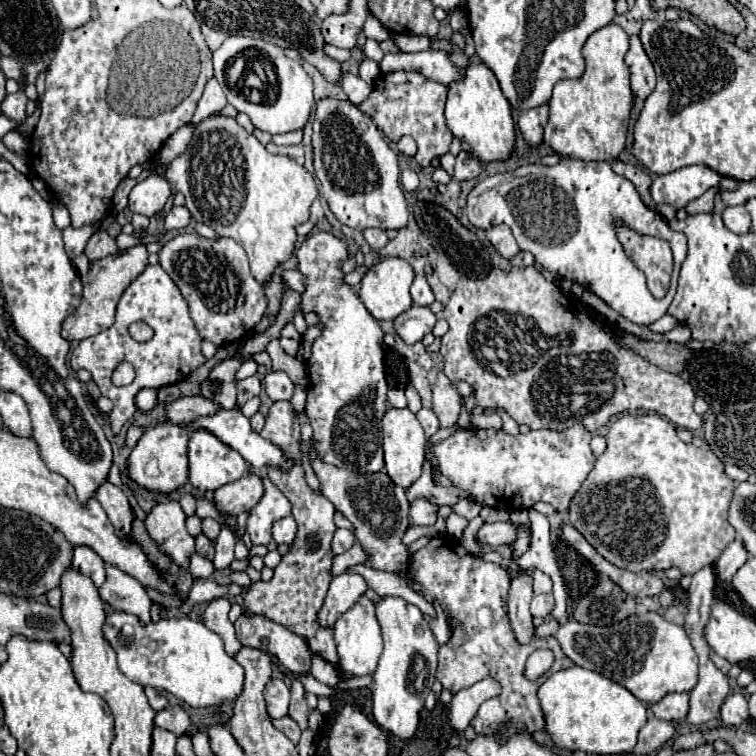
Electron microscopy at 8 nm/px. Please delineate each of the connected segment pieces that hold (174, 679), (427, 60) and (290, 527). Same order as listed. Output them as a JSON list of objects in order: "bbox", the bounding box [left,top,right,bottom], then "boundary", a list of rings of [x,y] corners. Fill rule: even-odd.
[{"bbox":[102,612,244,708],"boundary":[[[108,612],[102,626],[104,640],[118,656],[118,668],[142,686],[162,688],[194,708],[232,704],[242,694],[244,668],[224,652],[222,638],[192,618],[152,622],[140,626],[138,618],[126,612]]]},{"bbox":[380,50,460,86],"boundary":[[[424,50],[424,52],[414,52],[414,54],[386,54],[380,70],[384,74],[404,70],[404,72],[420,72],[428,80],[440,82],[448,86],[452,80],[460,80],[460,68],[456,68],[448,54],[442,50]]]},{"bbox":[272,516,296,544],"boundary":[[[288,516],[288,518],[278,520],[278,522],[274,524],[274,528],[272,528],[272,534],[274,534],[274,540],[276,540],[278,544],[282,544],[282,542],[292,544],[292,540],[296,538],[296,522],[294,522],[294,518]]]}]

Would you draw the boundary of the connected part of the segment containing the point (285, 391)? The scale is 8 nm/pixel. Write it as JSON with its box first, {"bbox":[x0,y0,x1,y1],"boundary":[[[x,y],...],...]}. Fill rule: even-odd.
{"bbox":[264,372,294,400],"boundary":[[[268,372],[264,378],[264,390],[270,400],[290,400],[294,394],[294,384],[284,372]]]}

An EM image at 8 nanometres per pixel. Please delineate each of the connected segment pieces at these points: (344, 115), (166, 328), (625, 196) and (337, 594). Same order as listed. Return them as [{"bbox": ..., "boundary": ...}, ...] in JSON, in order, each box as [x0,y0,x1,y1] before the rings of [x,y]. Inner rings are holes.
[{"bbox":[312,98,408,230],"boundary":[[[322,98],[312,116],[314,176],[320,180],[322,196],[340,224],[356,230],[394,228],[408,224],[408,206],[400,188],[400,168],[396,154],[388,148],[376,124],[364,116],[350,100]]]},{"bbox":[70,264,206,434],"boundary":[[[160,264],[148,266],[124,290],[124,294],[118,302],[116,322],[108,330],[80,340],[78,348],[74,348],[72,356],[70,356],[70,366],[74,370],[86,368],[92,374],[92,380],[100,388],[102,396],[108,396],[114,402],[114,410],[110,412],[110,422],[112,422],[112,430],[116,434],[120,432],[122,424],[128,422],[132,418],[132,414],[136,412],[134,398],[142,388],[160,390],[162,386],[176,384],[176,382],[184,380],[192,370],[202,366],[204,362],[206,362],[206,358],[202,356],[202,350],[200,350],[200,336],[188,314],[188,304],[186,304],[184,296],[178,292],[178,286],[172,282],[172,278],[166,274],[166,270]],[[136,320],[146,322],[154,330],[154,336],[148,342],[136,342],[128,334],[128,326]],[[124,360],[134,366],[136,378],[128,386],[114,386],[110,380],[112,372]]]},{"bbox":[466,158,688,324],"boundary":[[[562,158],[556,166],[542,166],[542,164],[526,164],[520,166],[512,172],[506,174],[494,174],[484,180],[480,180],[472,192],[468,194],[468,206],[466,206],[466,216],[468,220],[482,230],[488,230],[496,224],[508,224],[512,228],[512,234],[516,236],[516,242],[520,250],[532,252],[536,262],[546,268],[548,272],[568,278],[584,286],[586,290],[594,292],[600,296],[608,306],[612,306],[618,314],[624,318],[636,322],[636,324],[652,324],[658,318],[662,318],[676,294],[676,280],[682,262],[686,260],[688,246],[686,246],[686,236],[682,232],[674,232],[668,222],[652,208],[648,208],[634,184],[616,174],[610,168],[610,162],[584,162],[584,160],[572,160],[572,158]],[[616,222],[622,222],[624,226],[632,228],[638,234],[654,236],[660,240],[666,240],[672,248],[674,254],[674,272],[672,272],[672,284],[668,294],[662,300],[652,298],[644,274],[632,264],[632,260],[624,254],[622,244],[616,238]]]},{"bbox":[318,574,368,628],"boundary":[[[340,574],[336,578],[332,578],[326,600],[318,612],[318,624],[322,624],[324,628],[334,628],[338,616],[342,616],[344,612],[348,612],[358,598],[366,592],[368,584],[360,574]]]}]

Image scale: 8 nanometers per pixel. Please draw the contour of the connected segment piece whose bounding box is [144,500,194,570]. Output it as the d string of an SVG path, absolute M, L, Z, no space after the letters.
M170 500L156 504L144 524L160 552L168 554L174 564L188 570L190 556L194 554L194 538L186 532L184 520L186 514L182 512L180 504Z

